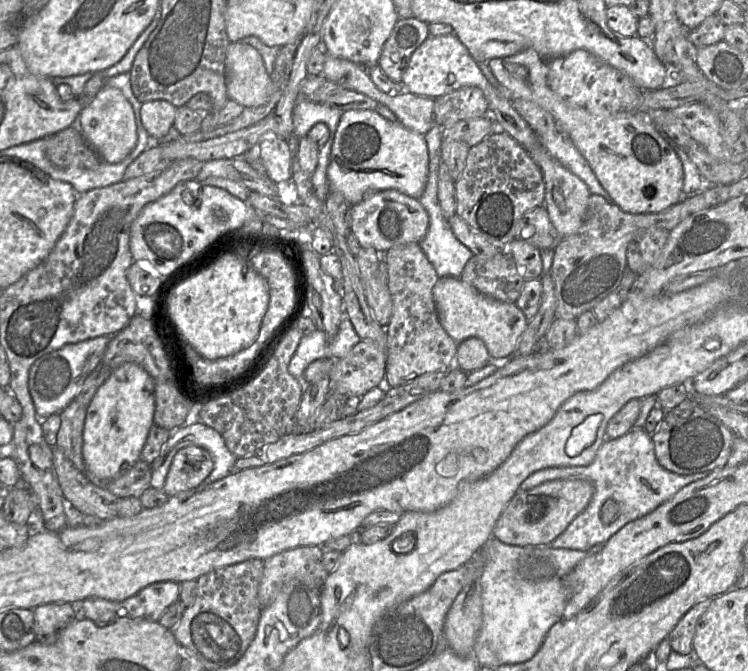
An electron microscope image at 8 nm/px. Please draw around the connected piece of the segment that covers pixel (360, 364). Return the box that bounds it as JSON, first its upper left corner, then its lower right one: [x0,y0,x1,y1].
[303,340,386,398]

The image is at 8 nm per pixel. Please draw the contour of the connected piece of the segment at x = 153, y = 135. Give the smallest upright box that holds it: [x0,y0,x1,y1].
[140,100,177,141]

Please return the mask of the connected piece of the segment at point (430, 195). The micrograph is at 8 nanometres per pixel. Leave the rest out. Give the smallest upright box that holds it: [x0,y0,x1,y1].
[419,124,473,278]

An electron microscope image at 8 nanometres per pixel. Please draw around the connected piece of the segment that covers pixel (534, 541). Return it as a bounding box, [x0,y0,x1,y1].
[492,479,593,546]

